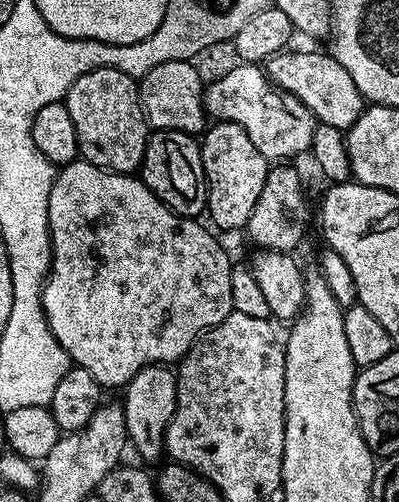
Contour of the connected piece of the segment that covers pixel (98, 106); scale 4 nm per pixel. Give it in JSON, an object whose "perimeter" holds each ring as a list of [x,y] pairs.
{"perimeter":[[[93,69],[90,73],[84,73],[82,77],[75,79],[75,83],[65,92],[63,104],[71,115],[71,123],[75,123],[77,152],[84,160],[100,169],[108,169],[110,173],[133,175],[140,170],[151,130],[141,109],[139,85],[134,78],[128,77],[118,69]]]}

